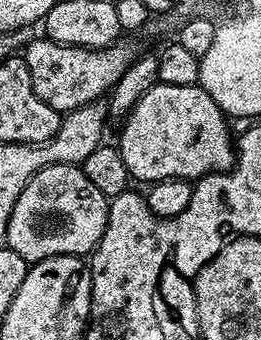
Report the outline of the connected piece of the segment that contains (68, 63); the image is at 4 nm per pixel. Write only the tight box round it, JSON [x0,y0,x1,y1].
[22,36,138,115]

